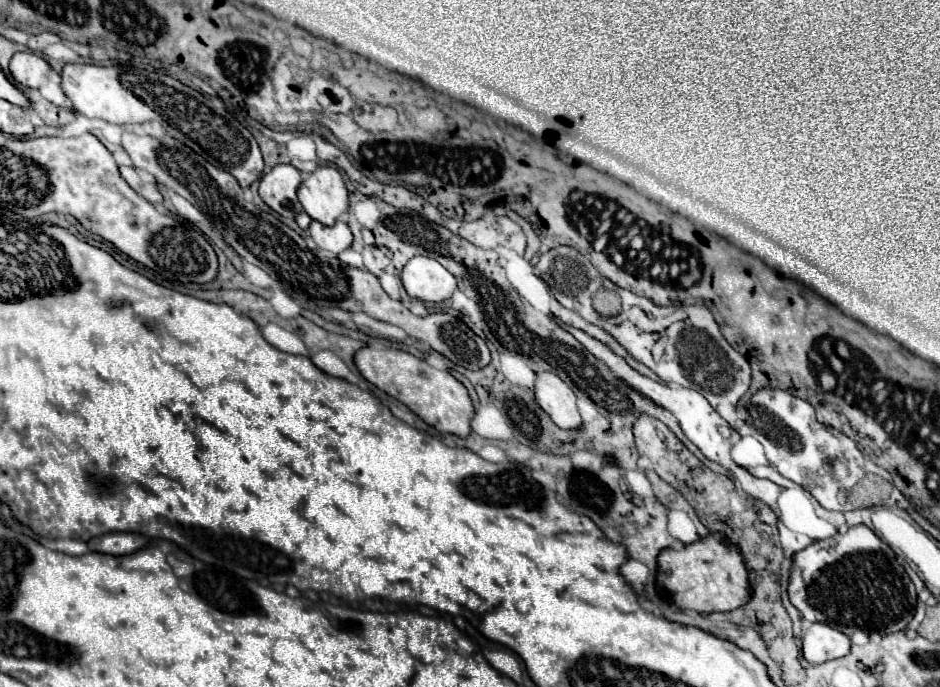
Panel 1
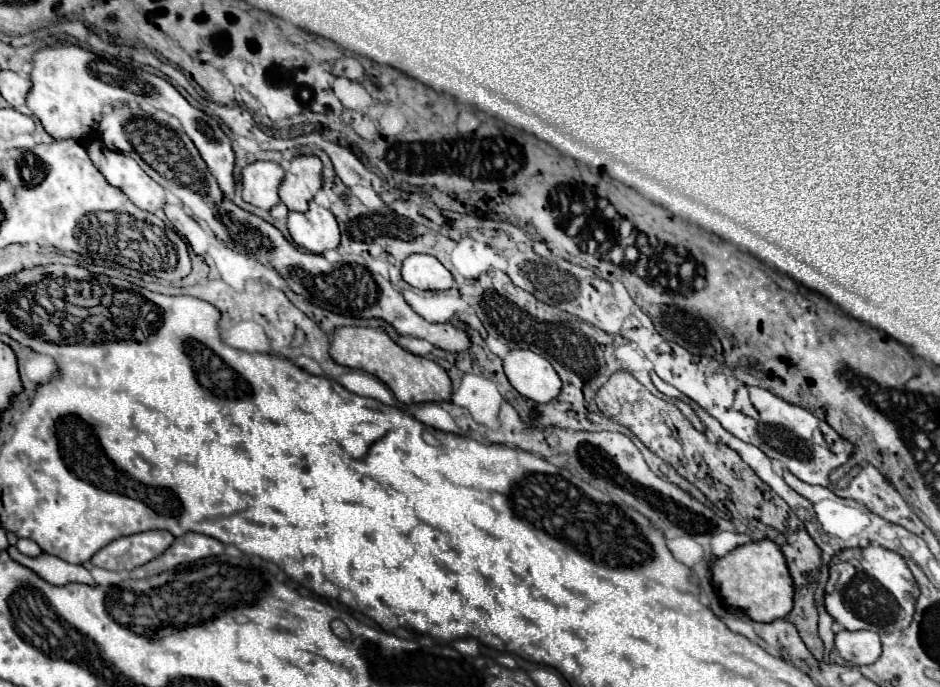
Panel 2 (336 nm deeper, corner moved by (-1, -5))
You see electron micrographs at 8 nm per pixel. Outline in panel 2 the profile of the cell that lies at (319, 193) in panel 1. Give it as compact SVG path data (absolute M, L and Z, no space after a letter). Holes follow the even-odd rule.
M294 156L278 186L280 200L288 210L306 212L308 202L322 188L322 162L318 156Z

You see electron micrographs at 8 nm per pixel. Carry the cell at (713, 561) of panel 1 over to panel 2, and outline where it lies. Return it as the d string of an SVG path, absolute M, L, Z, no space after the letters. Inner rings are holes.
M772 540L744 544L732 550L730 554L718 558L712 566L712 578L724 602L728 606L746 610L754 620L774 622L792 612L794 582L780 546Z

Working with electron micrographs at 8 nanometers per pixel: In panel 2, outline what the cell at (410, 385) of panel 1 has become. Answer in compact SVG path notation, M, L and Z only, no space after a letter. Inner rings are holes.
M338 326L332 332L330 356L336 364L364 370L378 376L384 384L390 386L394 396L404 404L420 402L444 402L452 396L452 382L442 366L436 362L416 356L400 348L382 328L362 328L362 326Z

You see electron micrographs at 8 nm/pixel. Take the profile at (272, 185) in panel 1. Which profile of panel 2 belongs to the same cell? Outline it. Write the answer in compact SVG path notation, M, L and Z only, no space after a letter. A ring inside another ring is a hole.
M252 162L242 168L242 200L270 210L280 202L278 198L278 182L282 182L284 168L278 162Z

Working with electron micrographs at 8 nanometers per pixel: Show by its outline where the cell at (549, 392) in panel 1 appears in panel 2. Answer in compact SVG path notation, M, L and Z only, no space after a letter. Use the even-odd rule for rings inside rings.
M510 350L504 358L504 374L510 384L534 402L550 402L560 394L562 382L550 362L532 350Z

